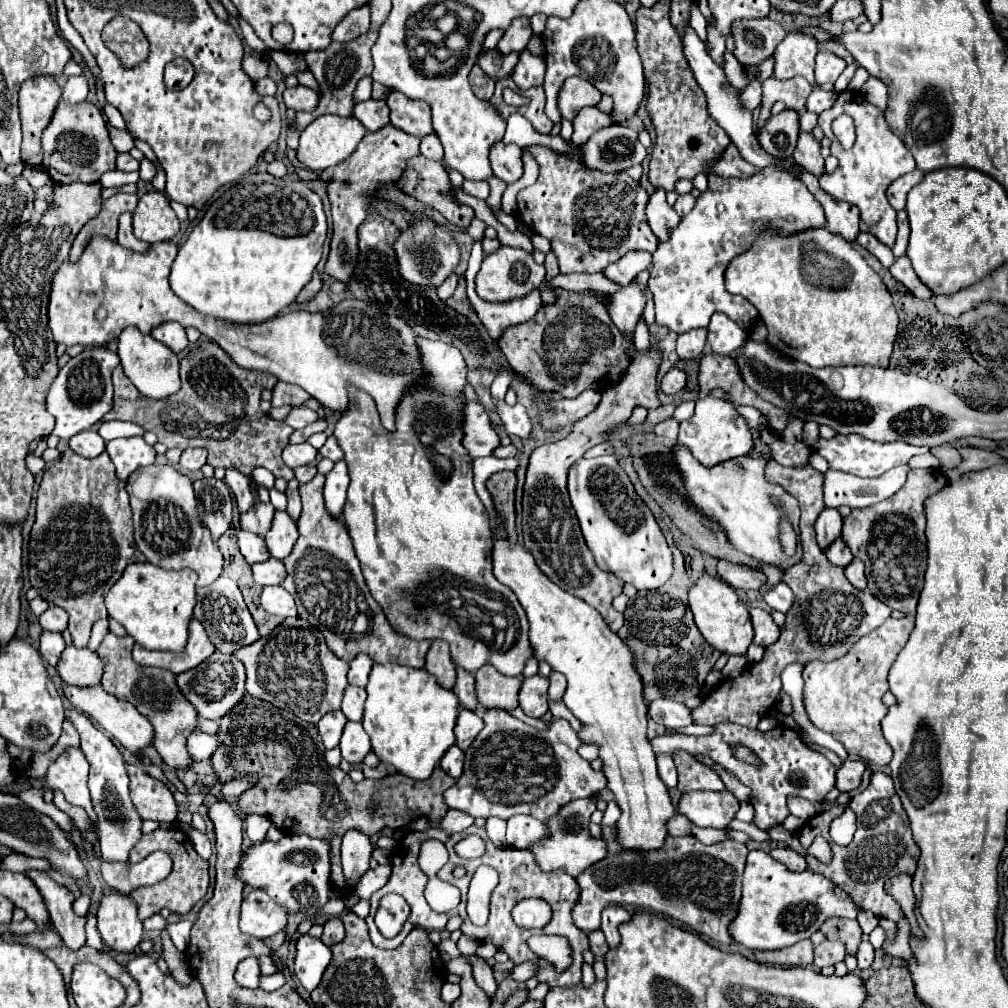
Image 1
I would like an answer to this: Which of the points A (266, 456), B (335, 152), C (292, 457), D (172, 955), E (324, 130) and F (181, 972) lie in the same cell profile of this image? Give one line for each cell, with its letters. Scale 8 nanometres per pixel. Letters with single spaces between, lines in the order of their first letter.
A
B E
C
D F

